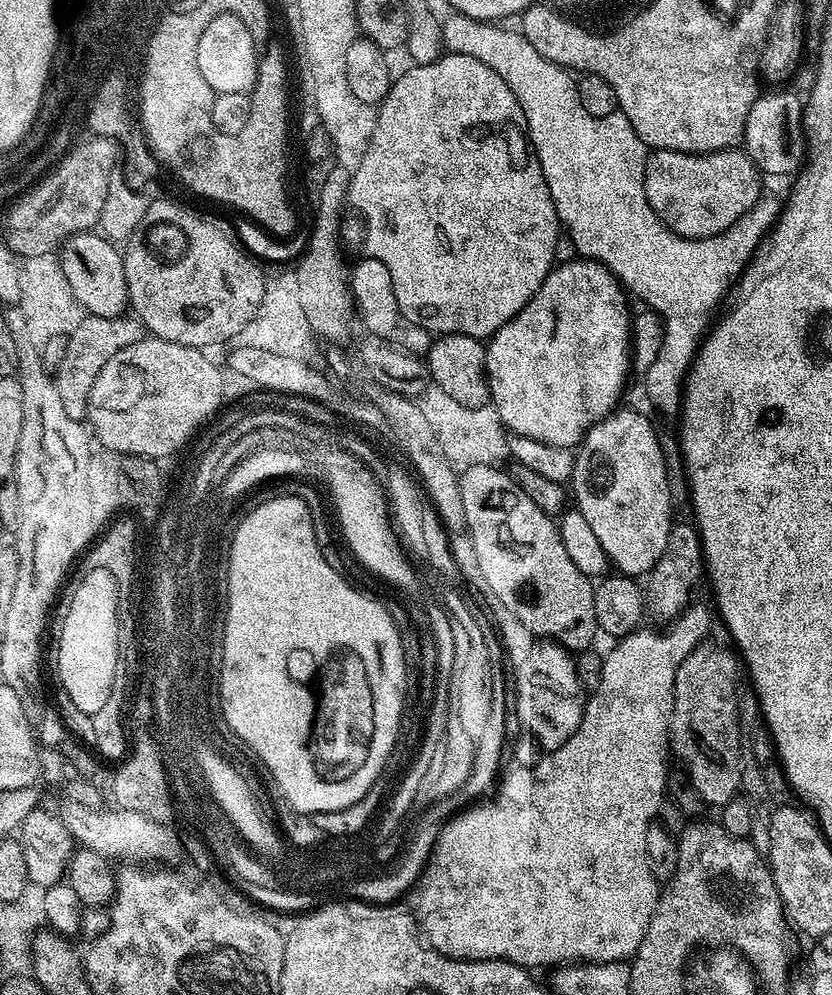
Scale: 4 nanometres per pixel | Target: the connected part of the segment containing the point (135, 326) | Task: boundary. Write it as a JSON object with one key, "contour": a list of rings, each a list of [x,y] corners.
{"contour":[[[128,314],[114,318],[89,315],[87,319],[88,321],[85,324],[83,322],[77,323],[75,332],[67,337],[64,345],[68,345],[64,348],[64,357],[60,360],[60,369],[54,372],[56,389],[59,396],[62,397],[62,406],[66,406],[66,414],[70,414],[70,418],[78,421],[83,421],[88,415],[90,390],[94,390],[94,380],[98,378],[102,366],[106,366],[106,362],[110,362],[110,358],[114,358],[114,354],[118,354],[118,350],[126,350],[126,346],[134,346],[134,342],[143,340],[146,336],[144,325]]]}

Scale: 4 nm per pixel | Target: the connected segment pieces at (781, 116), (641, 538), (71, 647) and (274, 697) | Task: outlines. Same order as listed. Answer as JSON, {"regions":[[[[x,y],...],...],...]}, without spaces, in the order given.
{"regions":[[[[768,90],[765,94],[757,95],[754,106],[750,106],[750,114],[746,118],[746,130],[742,141],[743,151],[747,152],[752,163],[756,165],[756,171],[768,176],[788,176],[799,173],[806,159],[806,137],[804,134],[804,110],[805,105],[792,92],[780,92],[784,90]]],[[[613,411],[611,416],[598,421],[575,449],[570,496],[582,518],[586,518],[590,530],[594,530],[602,550],[606,550],[609,565],[625,576],[644,578],[651,572],[658,558],[662,558],[670,538],[674,523],[672,488],[668,485],[668,464],[664,461],[664,448],[656,437],[655,426],[640,412],[620,411]]],[[[92,572],[86,581],[79,581],[75,585],[72,597],[68,600],[68,609],[64,612],[64,621],[60,624],[60,641],[56,644],[56,672],[60,675],[59,687],[70,696],[70,701],[79,710],[92,717],[98,710],[102,710],[106,698],[110,698],[110,690],[115,684],[115,667],[122,660],[120,654],[119,623],[119,592],[115,586],[114,577],[108,572]]],[[[278,494],[239,517],[239,524],[229,547],[229,592],[228,612],[225,614],[224,649],[220,676],[221,710],[229,728],[238,738],[254,746],[260,764],[266,769],[275,791],[284,795],[284,800],[296,814],[342,810],[363,799],[372,783],[389,767],[388,759],[396,744],[399,726],[405,719],[404,694],[406,695],[407,670],[403,662],[401,629],[396,629],[392,616],[376,600],[347,584],[332,569],[330,561],[320,549],[321,537],[315,532],[315,522],[308,501],[300,494]]]]}

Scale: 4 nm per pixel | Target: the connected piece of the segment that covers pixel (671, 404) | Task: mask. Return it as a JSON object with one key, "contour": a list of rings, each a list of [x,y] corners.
{"contour":[[[455,10],[447,14],[448,17],[440,20],[445,49],[486,62],[486,66],[490,66],[490,70],[494,70],[494,74],[498,74],[498,78],[502,78],[502,82],[514,90],[514,98],[518,98],[518,106],[522,106],[528,140],[542,166],[550,198],[556,203],[556,213],[563,231],[573,239],[577,253],[583,259],[594,260],[609,268],[625,290],[633,297],[644,299],[651,311],[660,313],[664,321],[662,350],[658,350],[658,358],[654,358],[650,370],[642,373],[642,380],[653,406],[668,416],[675,412],[677,415],[682,408],[682,393],[688,370],[710,328],[708,315],[719,306],[720,299],[727,292],[729,295],[762,241],[771,232],[773,224],[779,220],[786,203],[785,197],[765,187],[758,202],[754,202],[754,206],[750,206],[750,210],[746,210],[746,214],[742,214],[742,218],[738,218],[738,222],[734,222],[734,226],[722,234],[701,240],[685,240],[667,228],[658,214],[654,214],[650,202],[646,202],[644,164],[648,160],[649,149],[642,138],[638,138],[634,126],[630,126],[623,112],[618,110],[614,114],[606,114],[606,118],[594,118],[594,114],[586,114],[578,102],[573,73],[538,54],[538,50],[534,50],[534,46],[530,46],[528,39],[518,30],[512,29],[511,32],[508,28],[500,28],[504,26],[475,20]]]}

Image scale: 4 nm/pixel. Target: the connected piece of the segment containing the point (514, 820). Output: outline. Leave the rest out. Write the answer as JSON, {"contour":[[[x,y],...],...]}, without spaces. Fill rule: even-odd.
{"contour":[[[693,602],[665,627],[668,628],[665,632],[655,632],[648,627],[619,637],[613,643],[616,645],[606,652],[600,685],[587,697],[582,722],[567,742],[558,746],[558,750],[541,755],[533,768],[513,767],[513,772],[499,781],[493,800],[473,803],[464,811],[455,813],[442,828],[436,840],[440,848],[432,848],[436,856],[432,872],[436,872],[436,876],[428,880],[428,892],[424,892],[424,920],[418,927],[423,939],[444,956],[455,960],[505,960],[529,970],[551,969],[577,962],[614,964],[635,956],[642,938],[646,938],[646,930],[656,913],[656,902],[662,895],[654,874],[650,874],[650,862],[646,858],[646,830],[650,830],[659,817],[660,806],[665,803],[666,789],[670,784],[667,756],[670,756],[674,678],[678,674],[678,666],[682,666],[688,655],[709,639],[712,616],[706,605]]]}

